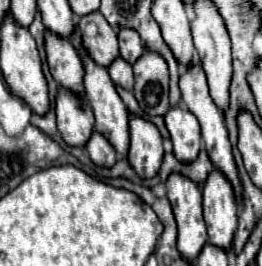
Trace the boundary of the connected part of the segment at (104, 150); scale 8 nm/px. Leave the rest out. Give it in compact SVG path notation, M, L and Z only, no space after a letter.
M98 131L92 133L92 137L88 139L86 143L86 149L88 149L88 155L90 159L96 163L96 165L102 165L102 167L112 167L116 163L116 151L112 147L112 143Z

